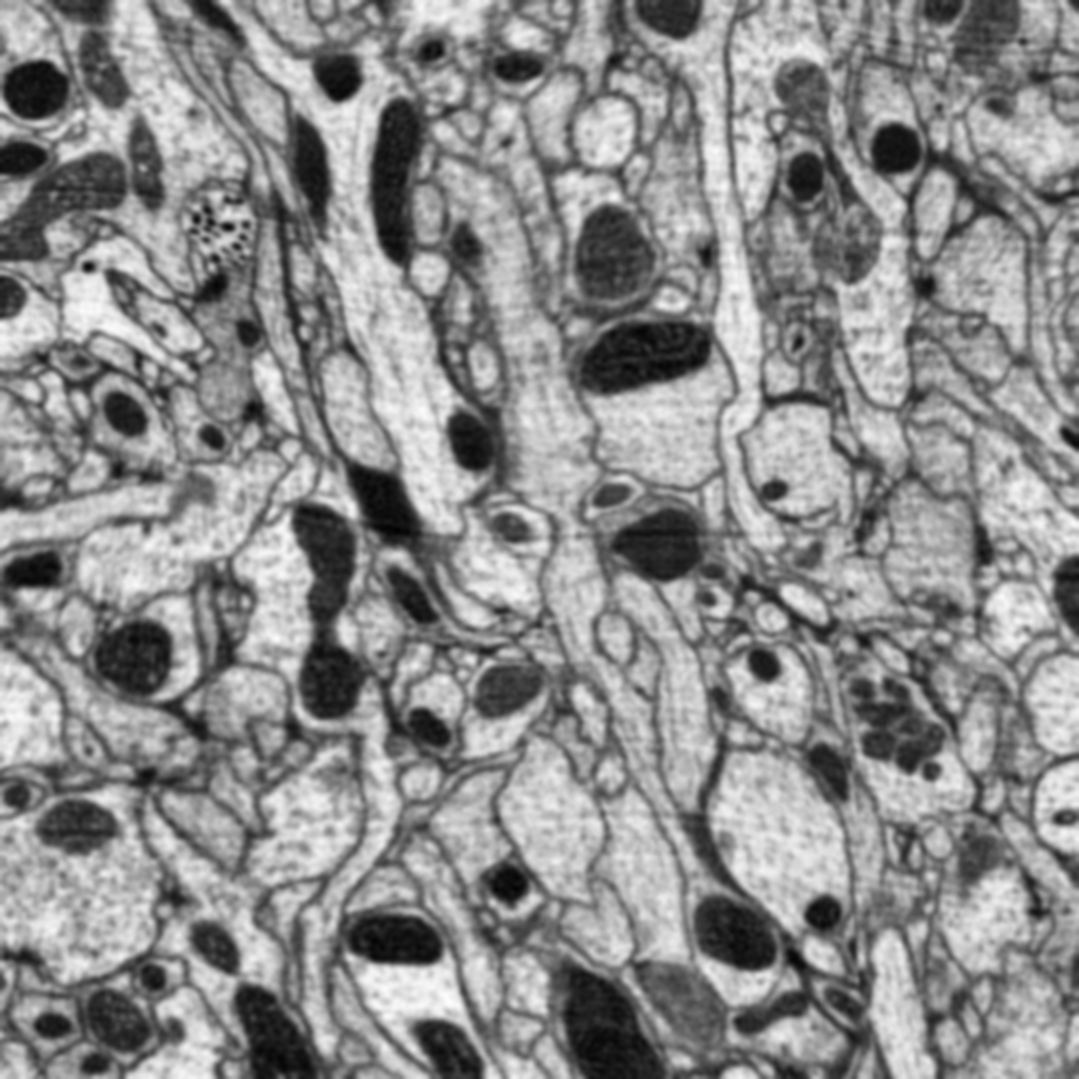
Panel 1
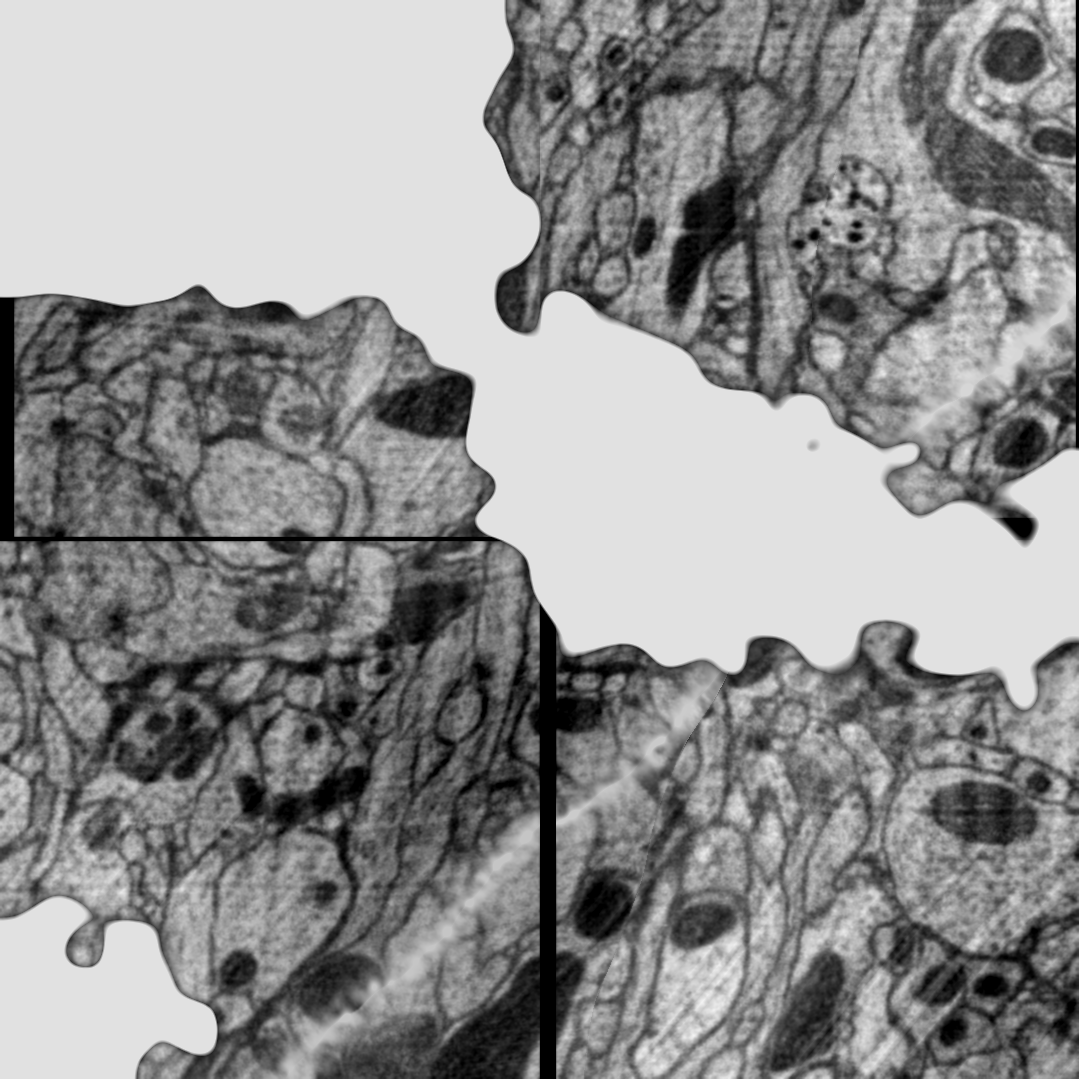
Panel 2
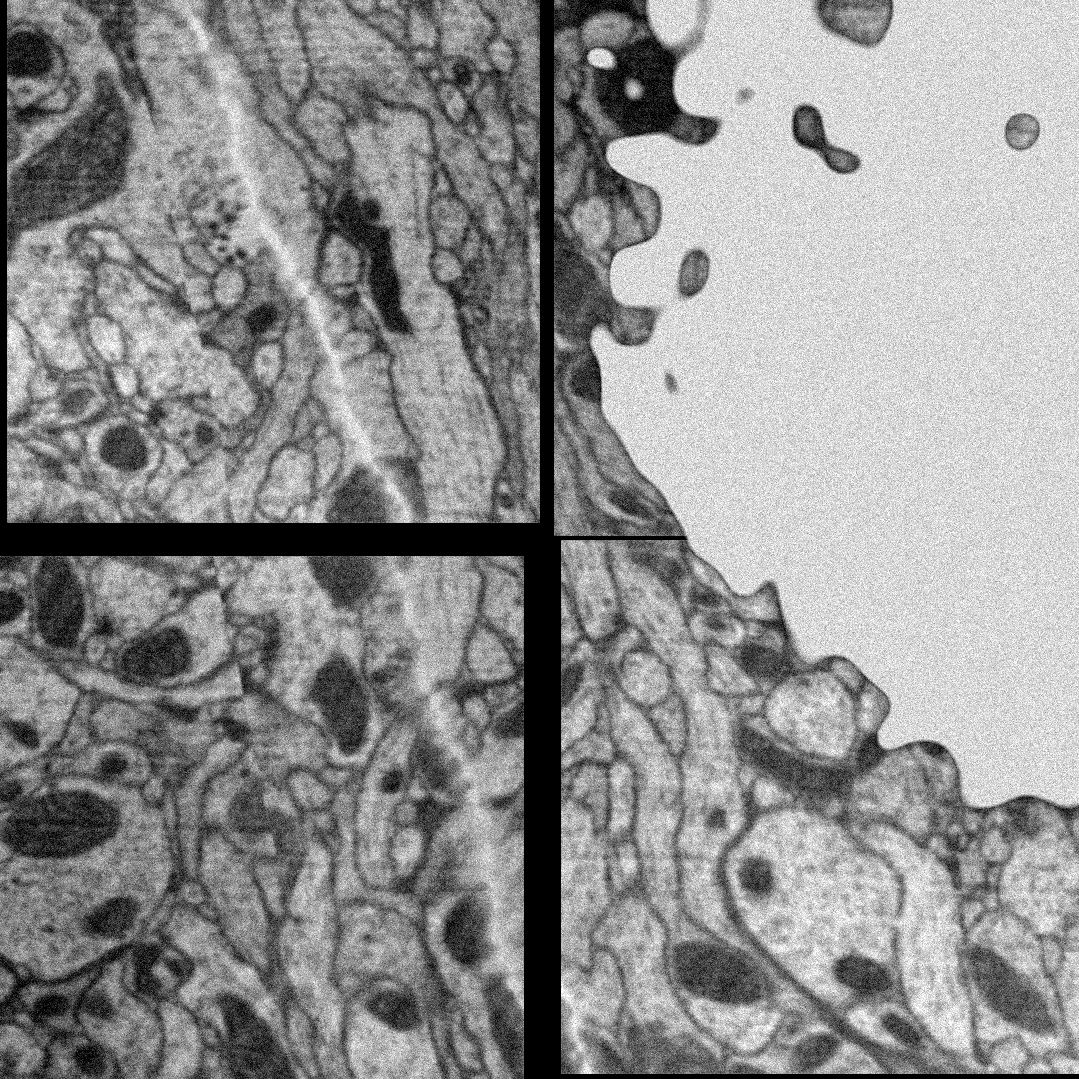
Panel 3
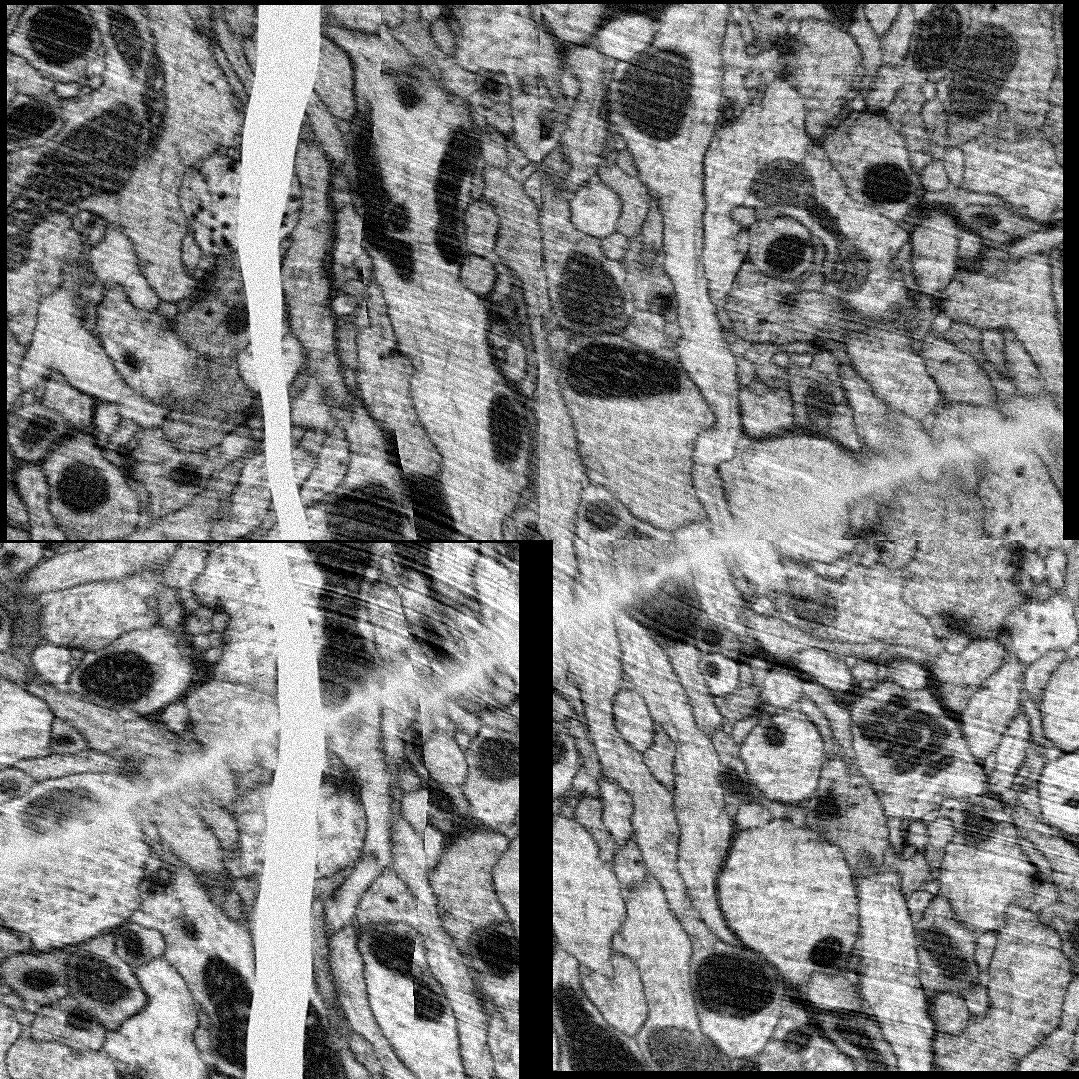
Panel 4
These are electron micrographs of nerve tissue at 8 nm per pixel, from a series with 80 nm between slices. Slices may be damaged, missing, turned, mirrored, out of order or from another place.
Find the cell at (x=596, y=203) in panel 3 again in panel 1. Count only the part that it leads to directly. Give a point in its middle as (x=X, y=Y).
(x=605, y=130)

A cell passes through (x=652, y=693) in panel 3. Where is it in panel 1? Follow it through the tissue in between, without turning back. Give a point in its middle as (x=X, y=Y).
(x=614, y=632)

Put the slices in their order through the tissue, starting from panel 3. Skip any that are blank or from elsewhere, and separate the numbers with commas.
3, 2, 4, 1

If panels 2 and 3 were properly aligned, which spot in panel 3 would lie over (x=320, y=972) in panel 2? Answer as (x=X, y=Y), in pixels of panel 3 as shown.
(x=742, y=958)

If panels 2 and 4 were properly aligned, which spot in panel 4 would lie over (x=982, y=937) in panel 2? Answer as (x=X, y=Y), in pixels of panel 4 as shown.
(x=52, y=933)

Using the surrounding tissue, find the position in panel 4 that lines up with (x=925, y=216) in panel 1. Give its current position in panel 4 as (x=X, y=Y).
(x=928, y=243)

